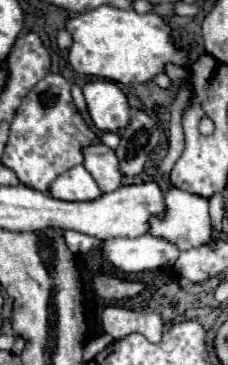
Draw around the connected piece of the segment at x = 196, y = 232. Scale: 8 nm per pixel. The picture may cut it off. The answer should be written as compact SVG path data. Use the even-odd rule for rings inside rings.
M170 188L164 196L164 212L162 214L154 214L148 218L148 234L152 234L154 238L164 238L172 244L178 246L178 250L190 250L190 248L198 248L204 246L210 236L212 236L212 224L210 224L210 214L208 214L208 200L198 196L198 194L190 194L184 192L180 188Z

